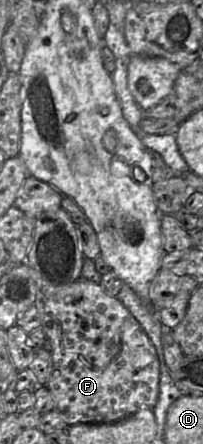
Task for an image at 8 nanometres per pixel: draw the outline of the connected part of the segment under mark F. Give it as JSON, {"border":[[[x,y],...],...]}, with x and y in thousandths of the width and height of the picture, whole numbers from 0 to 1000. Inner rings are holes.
{"border":[[[394,626],[315,651],[286,651],[251,669],[202,669],[192,680],[207,694],[207,736],[222,757],[246,764],[256,775],[256,833],[227,869],[266,896],[271,921],[335,959],[379,953],[567,953],[655,935],[690,921],[759,919],[783,892],[788,854],[773,791],[695,730],[576,669],[522,662],[488,637]]]}

